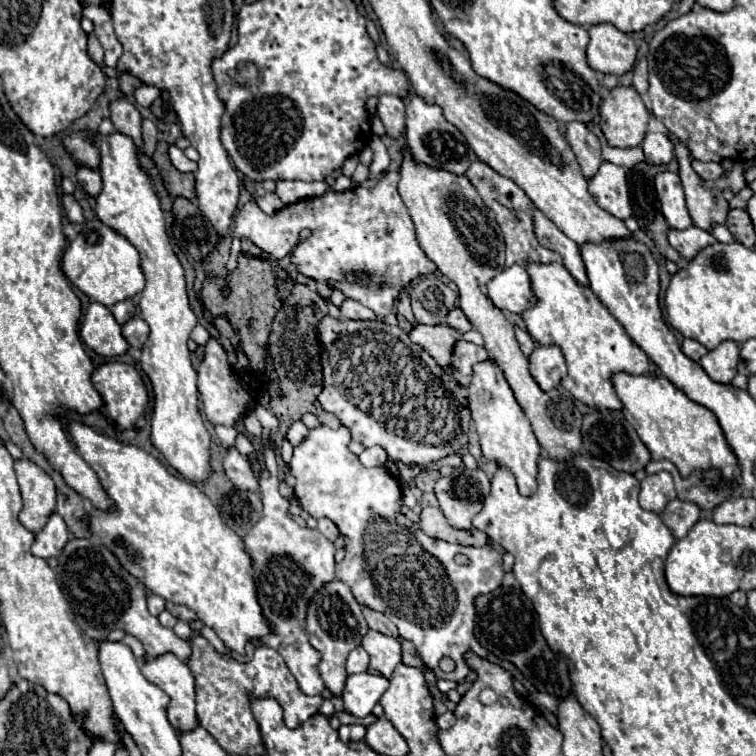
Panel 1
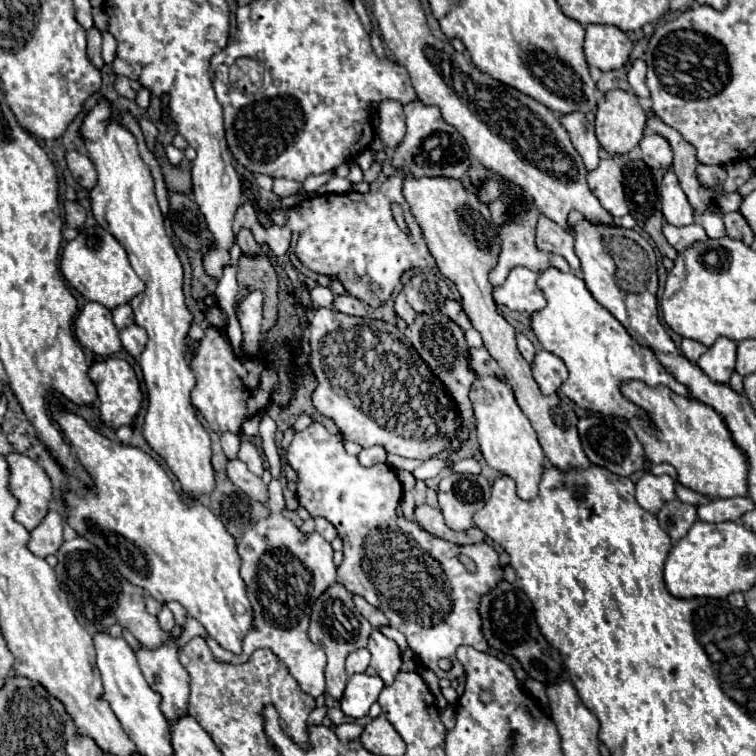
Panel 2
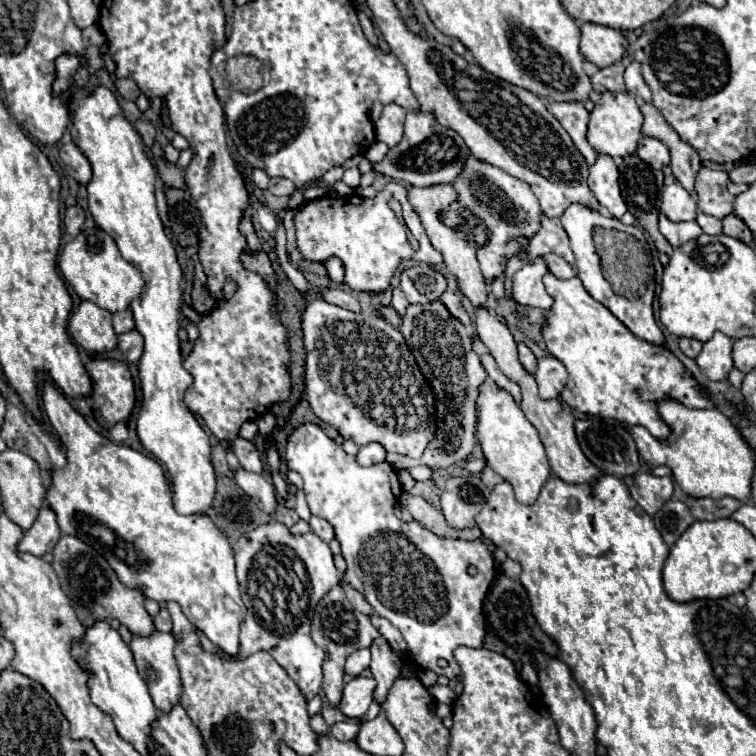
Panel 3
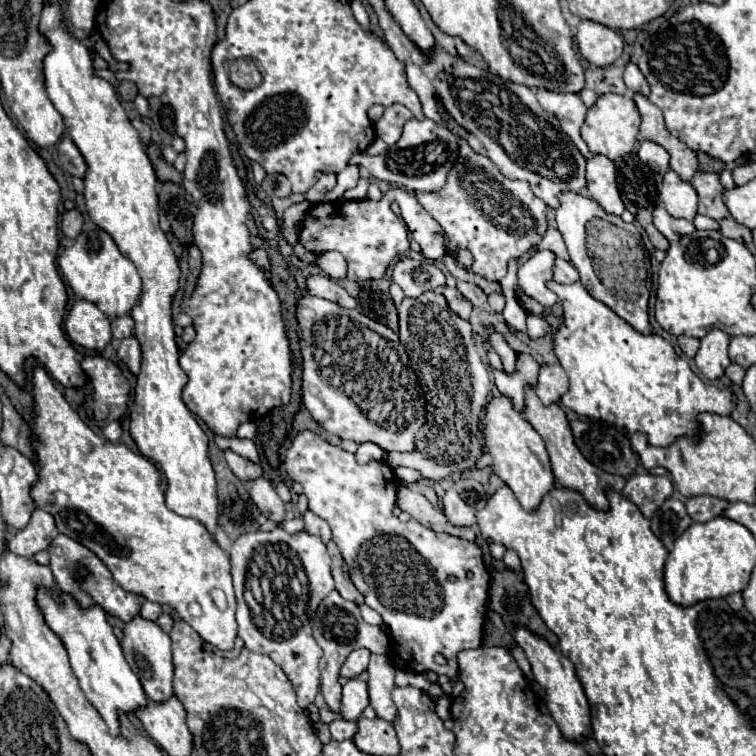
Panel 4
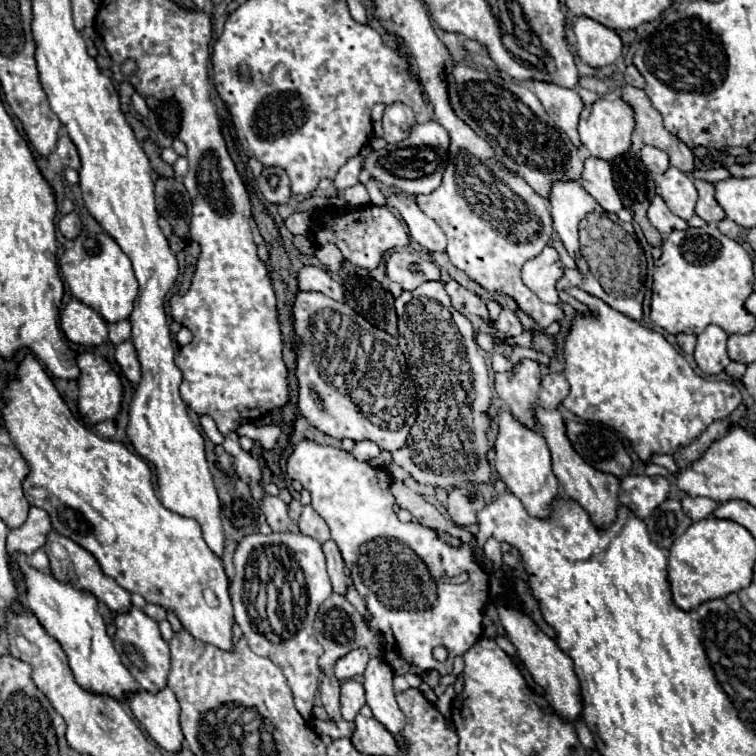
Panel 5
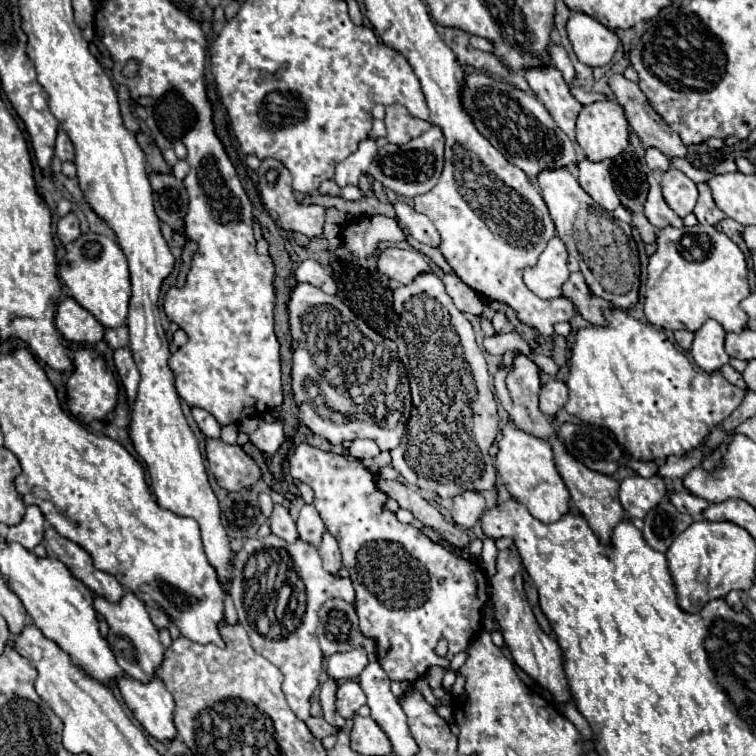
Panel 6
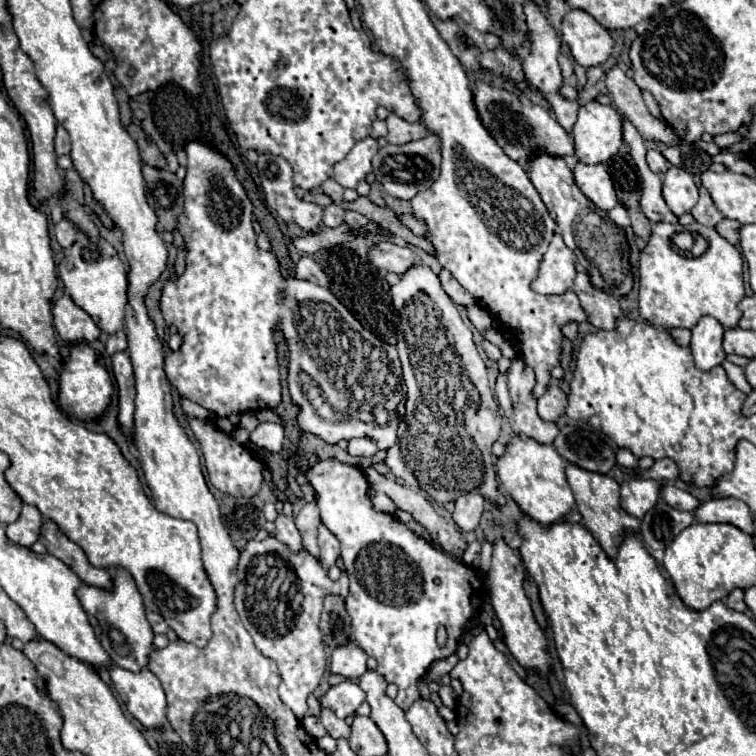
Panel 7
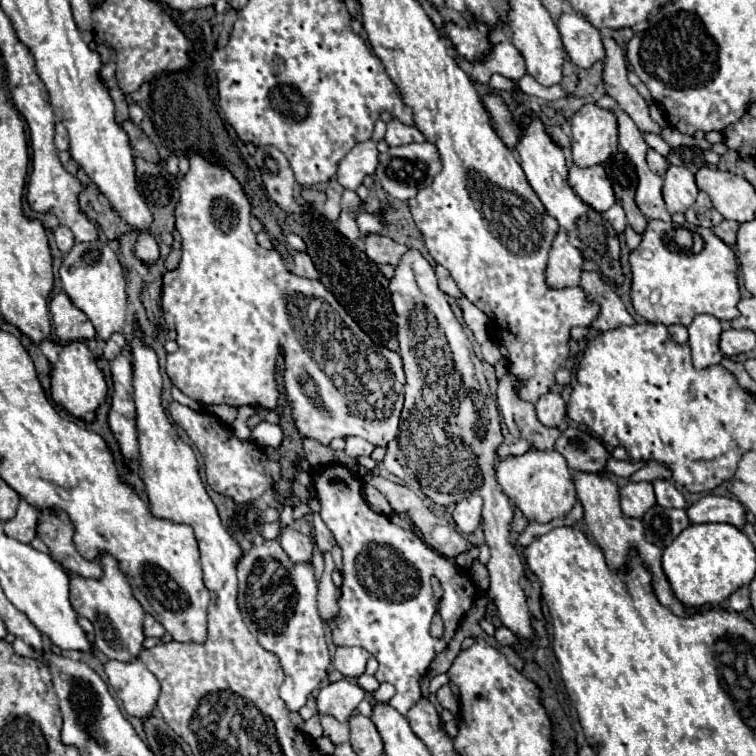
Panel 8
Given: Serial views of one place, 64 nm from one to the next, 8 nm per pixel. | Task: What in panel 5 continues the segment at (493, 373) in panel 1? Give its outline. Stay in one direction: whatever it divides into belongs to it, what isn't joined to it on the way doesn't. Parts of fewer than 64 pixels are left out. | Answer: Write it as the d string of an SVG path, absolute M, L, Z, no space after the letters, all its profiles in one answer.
M506 408L498 414L498 438L494 442L496 460L494 468L500 476L500 480L506 484L506 488L522 500L528 514L534 518L550 518L552 514L552 502L560 496L558 480L552 472L550 462L550 450L546 440L536 430L524 428Z

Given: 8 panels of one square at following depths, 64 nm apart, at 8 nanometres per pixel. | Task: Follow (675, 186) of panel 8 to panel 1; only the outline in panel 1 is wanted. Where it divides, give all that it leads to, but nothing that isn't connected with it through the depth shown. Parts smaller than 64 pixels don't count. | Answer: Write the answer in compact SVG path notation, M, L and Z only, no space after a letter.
M660 172L654 180L660 210L668 222L670 228L690 228L692 218L686 208L684 190L680 184L680 178L676 172Z

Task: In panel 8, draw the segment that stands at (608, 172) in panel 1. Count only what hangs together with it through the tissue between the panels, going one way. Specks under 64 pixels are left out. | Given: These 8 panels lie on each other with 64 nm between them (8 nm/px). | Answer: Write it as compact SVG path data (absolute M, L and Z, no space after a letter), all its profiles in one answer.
M570 166L568 184L574 190L574 194L598 214L604 214L616 202L612 184L602 166L590 166L590 168Z

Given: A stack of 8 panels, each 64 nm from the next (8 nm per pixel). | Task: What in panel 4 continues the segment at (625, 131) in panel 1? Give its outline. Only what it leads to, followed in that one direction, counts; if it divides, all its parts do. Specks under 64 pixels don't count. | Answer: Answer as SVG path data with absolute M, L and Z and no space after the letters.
M602 94L596 100L596 104L588 108L586 120L580 132L592 154L602 154L610 160L616 160L632 152L636 144L638 126L640 126L640 114L636 112L636 104L632 104L632 98L626 98L620 94Z

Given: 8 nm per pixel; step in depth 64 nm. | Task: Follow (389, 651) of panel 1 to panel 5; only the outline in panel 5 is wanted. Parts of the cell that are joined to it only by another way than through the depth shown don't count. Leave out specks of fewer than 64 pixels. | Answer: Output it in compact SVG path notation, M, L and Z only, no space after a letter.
M372 658L364 670L364 690L366 690L366 704L372 710L372 716L394 734L398 748L402 750L406 740L402 738L402 728L406 718L396 704L394 690L392 690L392 670L384 664L382 658Z

